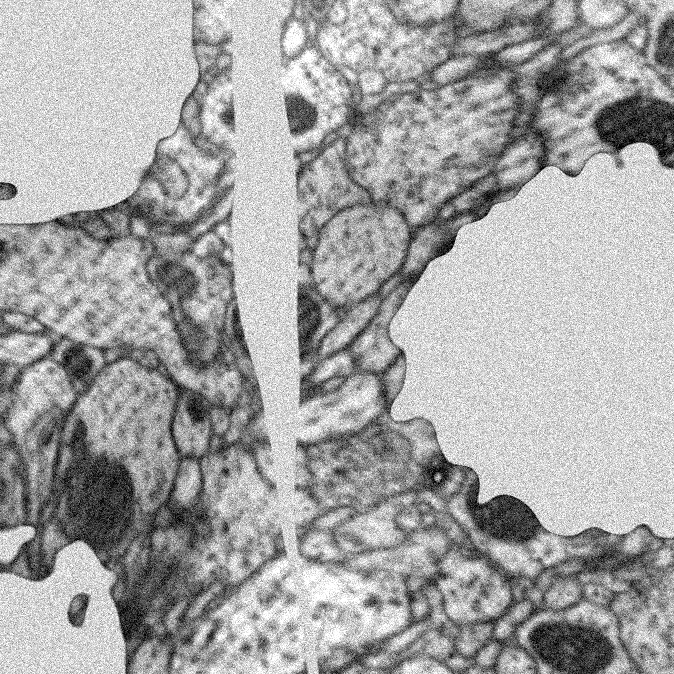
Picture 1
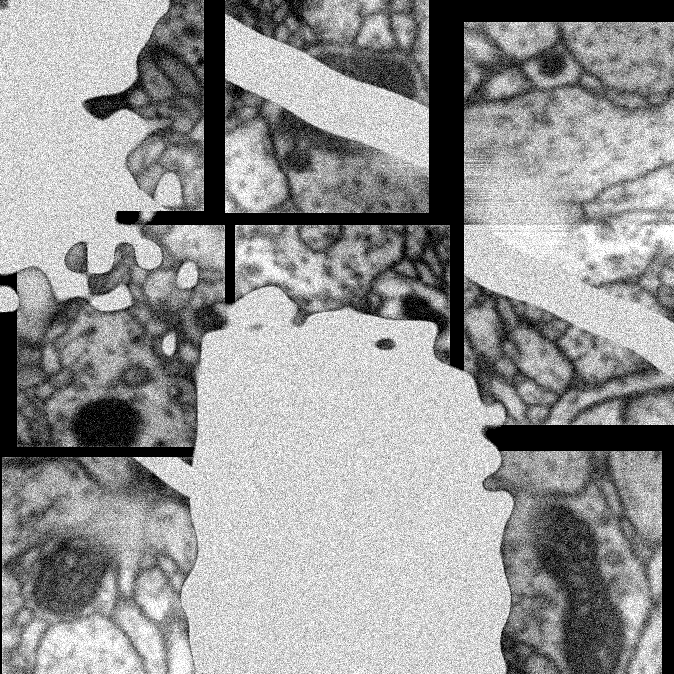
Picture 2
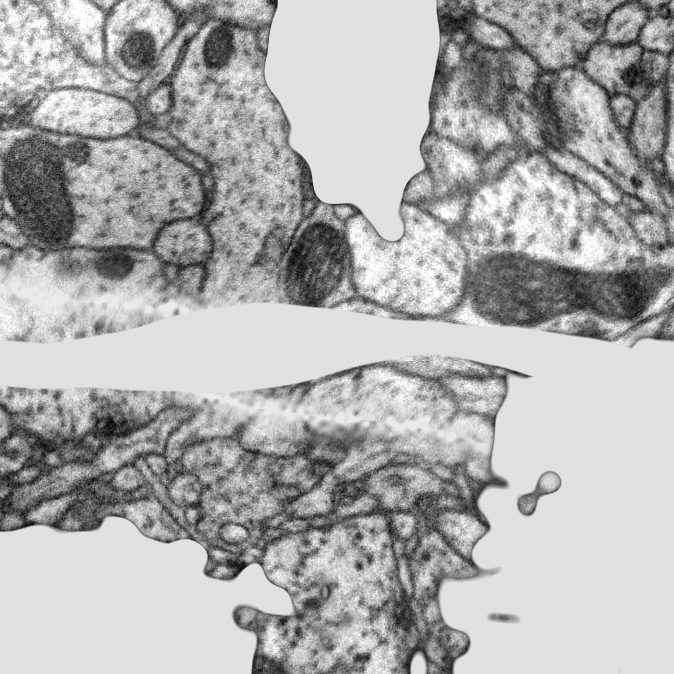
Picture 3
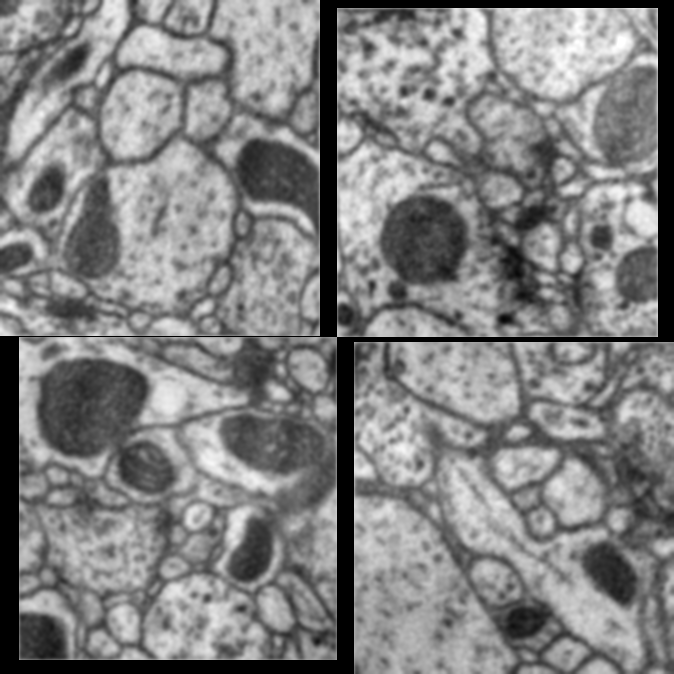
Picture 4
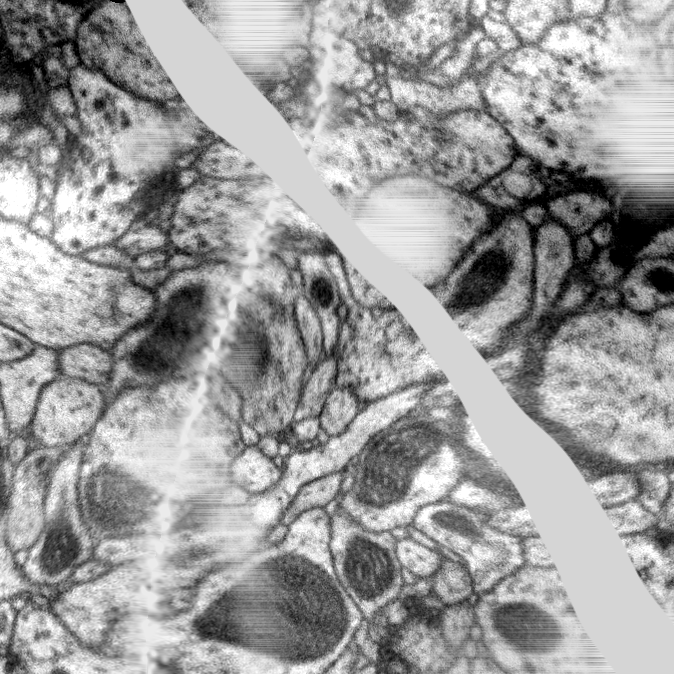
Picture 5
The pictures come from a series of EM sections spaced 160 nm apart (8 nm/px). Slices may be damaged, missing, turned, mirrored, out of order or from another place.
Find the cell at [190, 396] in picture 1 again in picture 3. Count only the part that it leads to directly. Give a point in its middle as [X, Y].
[182, 241]

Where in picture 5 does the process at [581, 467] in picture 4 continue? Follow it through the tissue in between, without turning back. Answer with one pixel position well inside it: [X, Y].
[577, 210]

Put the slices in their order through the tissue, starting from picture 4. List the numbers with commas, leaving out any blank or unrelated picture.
4, 5, 1, 2, 3

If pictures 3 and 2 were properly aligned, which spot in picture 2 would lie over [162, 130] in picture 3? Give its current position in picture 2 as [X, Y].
[554, 79]

